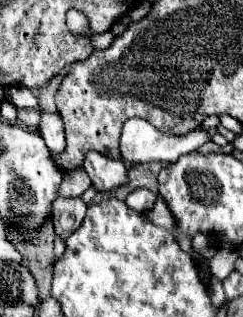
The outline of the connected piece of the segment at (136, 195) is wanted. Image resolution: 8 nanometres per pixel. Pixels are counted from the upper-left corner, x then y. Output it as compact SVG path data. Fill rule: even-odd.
M135 189L127 199L125 199L127 207L131 207L133 211L149 211L155 205L155 195L149 189Z

